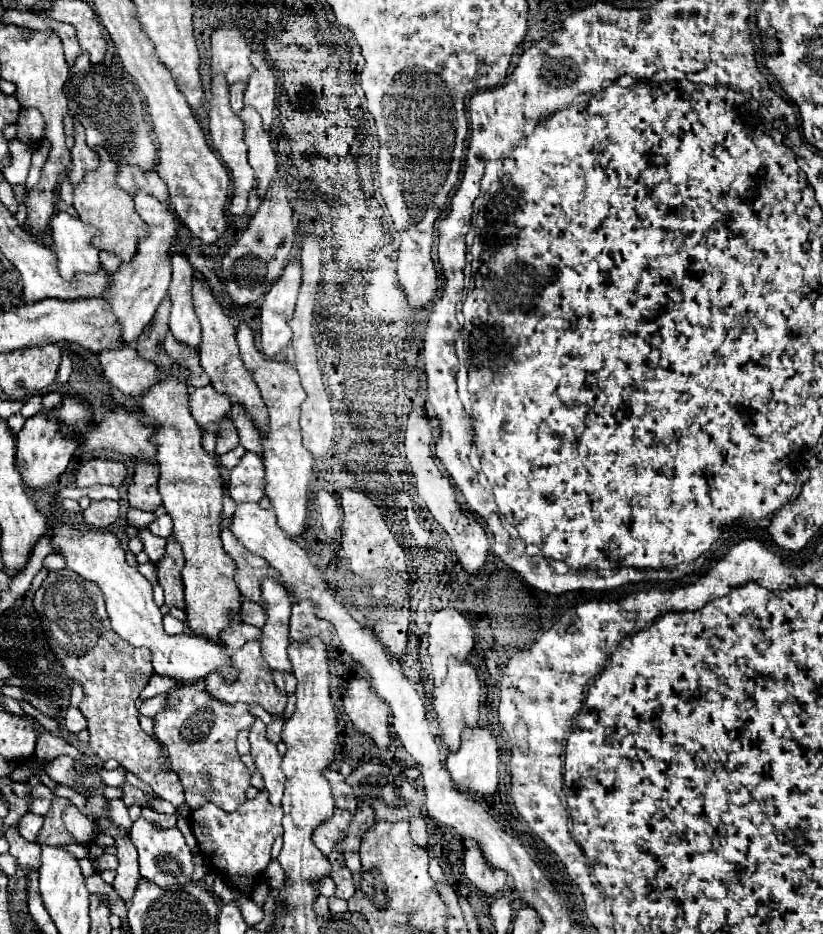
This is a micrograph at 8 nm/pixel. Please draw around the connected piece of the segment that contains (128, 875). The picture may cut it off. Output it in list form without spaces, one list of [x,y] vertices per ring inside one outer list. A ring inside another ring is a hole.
[[[98,822],[98,824],[100,824],[100,830],[104,830],[106,834],[110,834],[110,836],[116,840],[116,850],[118,850],[116,856],[118,856],[120,864],[118,864],[116,880],[114,880],[112,886],[114,886],[114,890],[118,892],[118,896],[128,902],[128,900],[132,900],[134,890],[136,890],[136,886],[138,886],[138,880],[140,880],[136,846],[132,844],[128,830],[116,828],[116,826],[106,824],[106,822]]]

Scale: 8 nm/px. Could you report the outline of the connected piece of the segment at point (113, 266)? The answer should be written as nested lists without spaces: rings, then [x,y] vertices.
[[[100,254],[100,264],[102,264],[102,268],[108,272],[108,274],[112,274],[112,272],[116,272],[118,270],[118,266],[122,264],[122,260],[116,256],[116,254]]]

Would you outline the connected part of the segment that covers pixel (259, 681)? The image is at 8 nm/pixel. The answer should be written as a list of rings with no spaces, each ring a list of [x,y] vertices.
[[[248,640],[240,650],[232,652],[232,660],[234,660],[234,666],[240,670],[238,684],[222,684],[222,680],[210,680],[210,684],[204,686],[206,692],[210,692],[212,696],[218,696],[218,700],[222,700],[226,704],[244,702],[244,704],[258,704],[258,706],[262,706],[274,718],[274,722],[268,724],[268,740],[274,742],[274,744],[282,742],[282,728],[284,728],[284,720],[282,718],[284,718],[288,694],[276,688],[274,678],[272,678],[272,668],[262,658],[258,640]]]

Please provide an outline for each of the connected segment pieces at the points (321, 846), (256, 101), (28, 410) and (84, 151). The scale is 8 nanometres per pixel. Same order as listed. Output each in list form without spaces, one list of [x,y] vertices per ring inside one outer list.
[[[334,810],[334,816],[330,820],[326,820],[326,824],[322,824],[322,828],[318,828],[318,832],[314,832],[314,844],[316,848],[328,856],[336,842],[340,842],[346,834],[348,834],[348,824],[352,820],[350,812],[342,812],[342,810]]]
[[[252,52],[250,60],[254,66],[254,72],[244,92],[244,104],[258,110],[268,128],[274,122],[274,110],[276,110],[276,76],[262,54]]]
[[[34,394],[34,396],[30,396],[26,402],[24,402],[24,406],[22,406],[22,416],[24,418],[30,418],[30,416],[34,416],[36,412],[40,412],[42,410],[42,394]]]
[[[72,116],[72,118],[74,118],[74,148],[70,150],[72,168],[68,170],[68,178],[76,186],[76,184],[82,182],[82,178],[84,178],[86,172],[98,168],[98,158],[96,158],[96,152],[86,146],[84,128],[78,122],[78,116]]]

